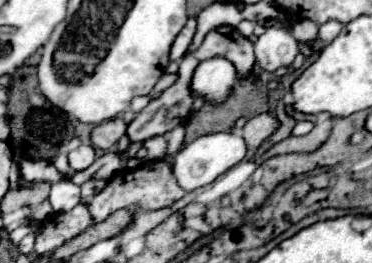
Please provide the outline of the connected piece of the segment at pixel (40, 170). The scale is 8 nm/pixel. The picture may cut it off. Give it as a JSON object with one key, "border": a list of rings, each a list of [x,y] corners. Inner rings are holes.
{"border":[[[21,158],[19,164],[21,178],[27,182],[59,182],[63,176],[55,170],[55,166],[47,160],[33,160],[33,158]]]}

